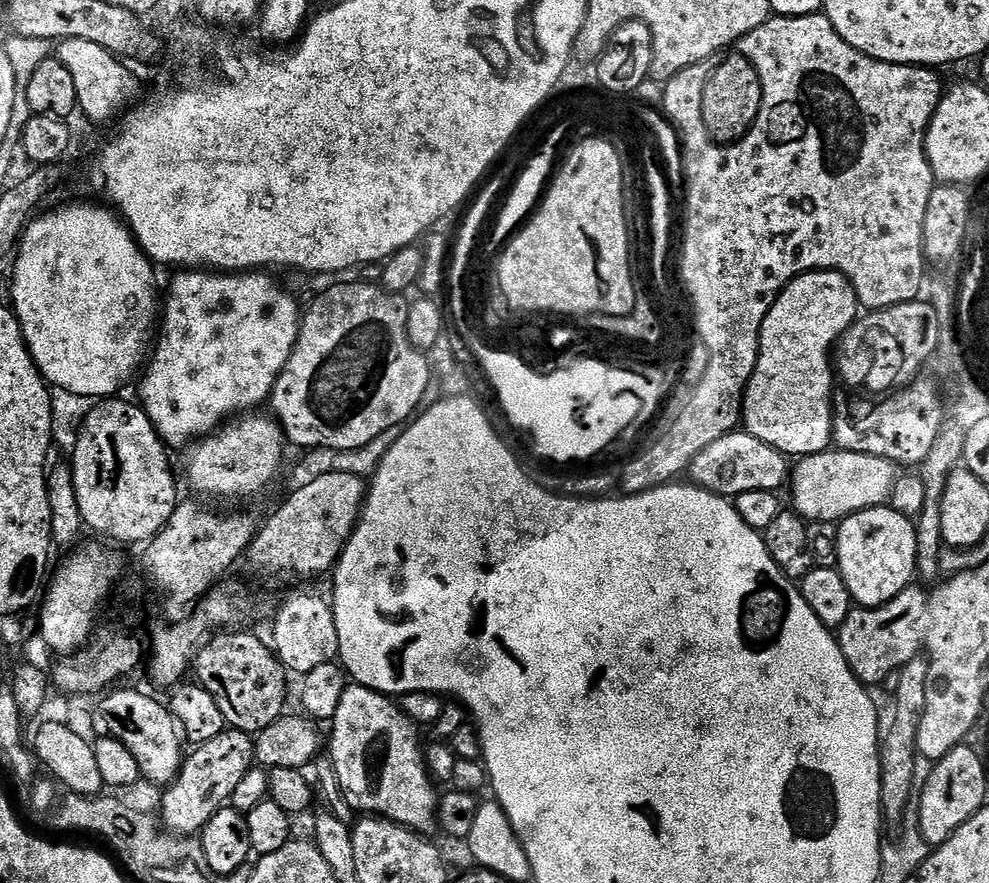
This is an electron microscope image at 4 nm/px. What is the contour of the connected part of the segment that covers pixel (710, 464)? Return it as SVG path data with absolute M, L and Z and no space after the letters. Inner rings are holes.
M746 430L728 432L710 442L692 460L690 480L698 488L705 488L725 498L735 498L748 491L779 493L779 488L789 483L790 460L774 446L754 438Z

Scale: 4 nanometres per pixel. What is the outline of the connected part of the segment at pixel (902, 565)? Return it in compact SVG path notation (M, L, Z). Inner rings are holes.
M890 506L867 508L839 521L838 528L835 563L859 607L880 608L913 583L918 550L913 517L898 514Z

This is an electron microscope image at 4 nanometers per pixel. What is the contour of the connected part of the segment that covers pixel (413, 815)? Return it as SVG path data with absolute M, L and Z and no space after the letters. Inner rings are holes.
M355 682L347 685L337 712L330 721L330 727L332 727L331 771L338 780L345 802L357 813L367 813L369 817L391 820L404 828L424 834L428 832L427 828L431 824L435 825L438 820L437 785L428 774L426 752L422 744L420 748L419 731L421 729L400 706L396 706L392 712L392 704L394 704L393 697L383 692L375 692L373 688L366 688Z

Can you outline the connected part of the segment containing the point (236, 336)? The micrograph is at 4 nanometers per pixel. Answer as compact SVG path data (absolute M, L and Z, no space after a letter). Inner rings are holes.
M180 270L175 275L176 277L173 278L172 285L168 288L168 301L165 304L163 301L162 304L162 327L159 329L158 339L154 344L154 351L147 361L146 372L148 368L148 377L141 382L140 397L138 397L144 413L150 418L152 425L155 426L156 433L159 434L165 445L172 450L180 447L180 449L183 449L193 442L203 440L204 437L210 436L217 431L229 418L236 418L241 414L251 413L253 410L259 409L256 407L263 400L265 403L271 397L274 386L278 382L286 362L290 362L292 352L296 349L296 340L300 336L300 322L302 319L302 308L296 305L295 298L272 277L275 275L269 274L267 271L253 270L250 272L225 274L215 270Z

